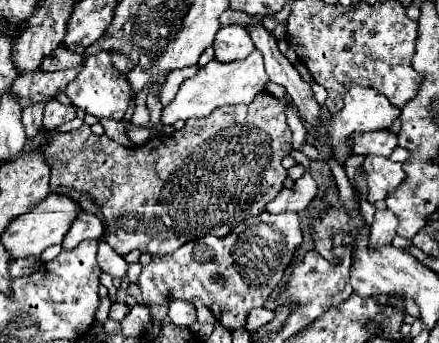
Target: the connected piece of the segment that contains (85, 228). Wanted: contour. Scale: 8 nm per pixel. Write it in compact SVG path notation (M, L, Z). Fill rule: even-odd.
M78 213L68 235L62 239L62 249L74 249L84 239L100 239L104 235L102 221L94 213Z

